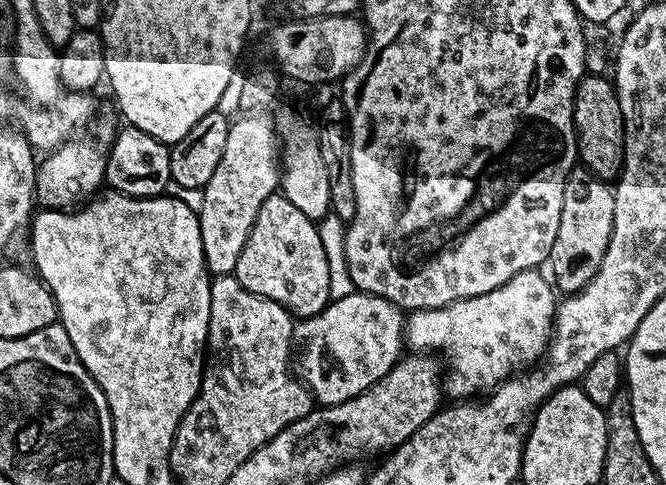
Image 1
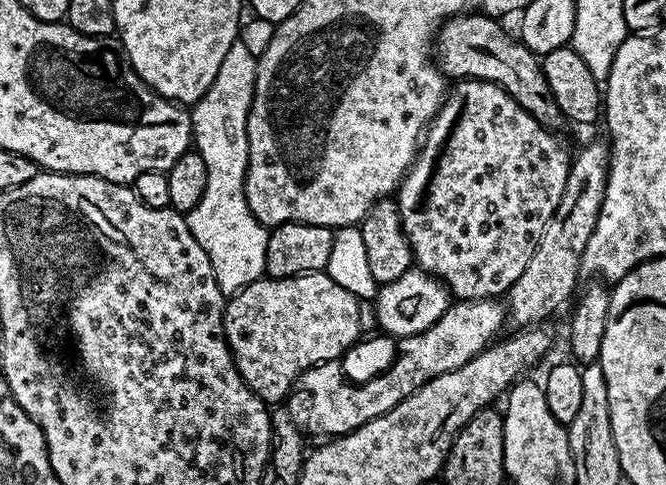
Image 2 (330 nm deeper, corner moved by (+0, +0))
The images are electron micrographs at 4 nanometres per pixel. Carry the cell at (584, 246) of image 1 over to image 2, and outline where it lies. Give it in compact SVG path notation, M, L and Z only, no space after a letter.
M461 14L445 20L437 35L434 45L434 56L445 77L485 80L491 84L496 84L502 90L506 90L506 94L513 96L542 127L549 130L557 130L556 128L566 124L564 111L558 106L558 98L554 98L554 90L550 90L550 82L546 82L546 74L544 73L541 57L527 48L513 33L512 37L500 25L503 23L499 19L483 14L472 15Z

